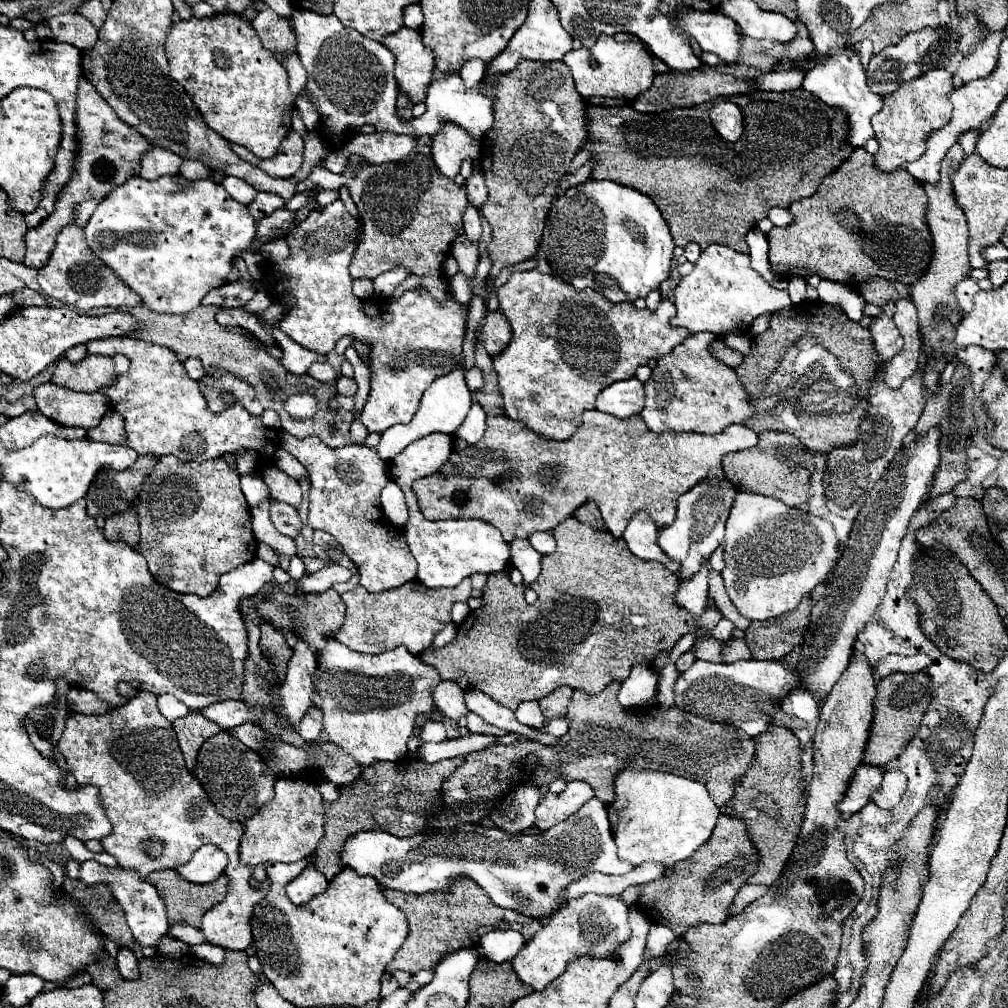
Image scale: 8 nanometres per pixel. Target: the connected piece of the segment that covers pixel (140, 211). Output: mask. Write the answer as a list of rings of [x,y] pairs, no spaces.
[[[180,174],[154,182],[130,178],[112,190],[84,226],[90,250],[128,284],[152,312],[186,314],[202,298],[228,282],[238,252],[248,250],[256,220],[248,208],[212,180],[186,180]]]

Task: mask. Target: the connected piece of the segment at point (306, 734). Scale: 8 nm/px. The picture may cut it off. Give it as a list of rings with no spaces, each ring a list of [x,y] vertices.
[[[310,706],[308,712],[304,714],[304,718],[300,720],[298,728],[302,738],[308,738],[308,740],[318,740],[320,738],[320,732],[322,732],[322,712],[316,708],[316,706]]]

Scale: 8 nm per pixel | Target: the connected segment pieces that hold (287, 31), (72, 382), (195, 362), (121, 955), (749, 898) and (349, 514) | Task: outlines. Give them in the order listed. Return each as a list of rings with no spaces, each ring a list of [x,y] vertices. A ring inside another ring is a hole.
[[[262,8],[262,12],[258,12],[258,16],[252,20],[252,26],[258,32],[264,48],[274,52],[276,56],[278,52],[296,48],[296,38],[290,18],[282,18],[270,8]]]
[[[86,356],[82,362],[72,364],[66,358],[62,358],[56,366],[56,370],[52,372],[52,382],[66,386],[70,390],[78,390],[78,392],[98,392],[102,386],[114,384],[114,360],[108,356]]]
[[[188,358],[188,360],[184,362],[184,366],[186,366],[186,372],[188,372],[188,376],[190,376],[192,380],[202,380],[202,378],[206,376],[206,370],[204,370],[200,358]]]
[[[124,948],[124,950],[118,950],[118,972],[124,980],[136,980],[138,976],[138,960],[134,956],[132,950]]]
[[[744,884],[740,890],[738,890],[738,894],[734,896],[734,900],[732,900],[732,906],[728,908],[728,916],[736,916],[736,914],[740,914],[750,902],[754,902],[754,900],[758,900],[762,894],[766,894],[766,886],[752,886],[752,884]]]
[[[284,428],[278,434],[282,448],[298,458],[310,474],[310,510],[306,524],[312,530],[332,534],[340,542],[344,554],[358,566],[360,584],[368,592],[380,592],[414,580],[416,560],[408,550],[404,532],[380,508],[380,492],[390,480],[390,464],[378,456],[376,448],[356,444],[330,448],[316,436],[298,440]]]

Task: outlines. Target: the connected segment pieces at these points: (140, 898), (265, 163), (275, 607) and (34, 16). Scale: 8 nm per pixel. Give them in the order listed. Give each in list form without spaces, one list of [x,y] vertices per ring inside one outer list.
[[[88,860],[88,862],[82,862],[82,866],[80,866],[80,882],[88,884],[88,886],[96,884],[96,882],[104,882],[110,886],[110,890],[114,890],[114,896],[118,898],[116,902],[124,908],[126,922],[128,922],[136,942],[146,944],[146,946],[156,946],[158,940],[168,932],[166,906],[164,906],[162,898],[158,896],[156,888],[152,884],[140,880],[136,872],[124,870],[120,866],[118,868],[106,868],[106,866],[98,864],[96,860]]]
[[[292,130],[288,134],[288,138],[284,138],[278,154],[274,158],[268,158],[268,160],[262,160],[258,156],[254,156],[248,148],[244,146],[238,146],[234,142],[228,142],[228,146],[232,148],[234,154],[238,154],[242,160],[250,162],[252,166],[258,166],[260,170],[264,170],[266,174],[274,176],[274,178],[288,178],[288,176],[294,176],[300,166],[302,166],[302,150],[304,150],[304,140]]]
[[[330,588],[322,594],[292,594],[292,596],[288,596],[280,590],[272,590],[272,594],[262,598],[262,600],[252,596],[250,602],[252,602],[252,606],[258,608],[258,614],[266,622],[270,622],[276,628],[286,628],[286,630],[296,632],[296,636],[304,638],[314,652],[318,652],[326,646],[324,638],[334,636],[334,632],[342,626],[344,612],[346,612],[344,602],[342,602],[340,594],[334,588]]]
[[[28,12],[25,17],[33,23],[46,21],[50,24],[54,40],[68,42],[78,50],[90,50],[98,40],[98,30],[82,14],[60,14],[47,19],[37,13]]]

